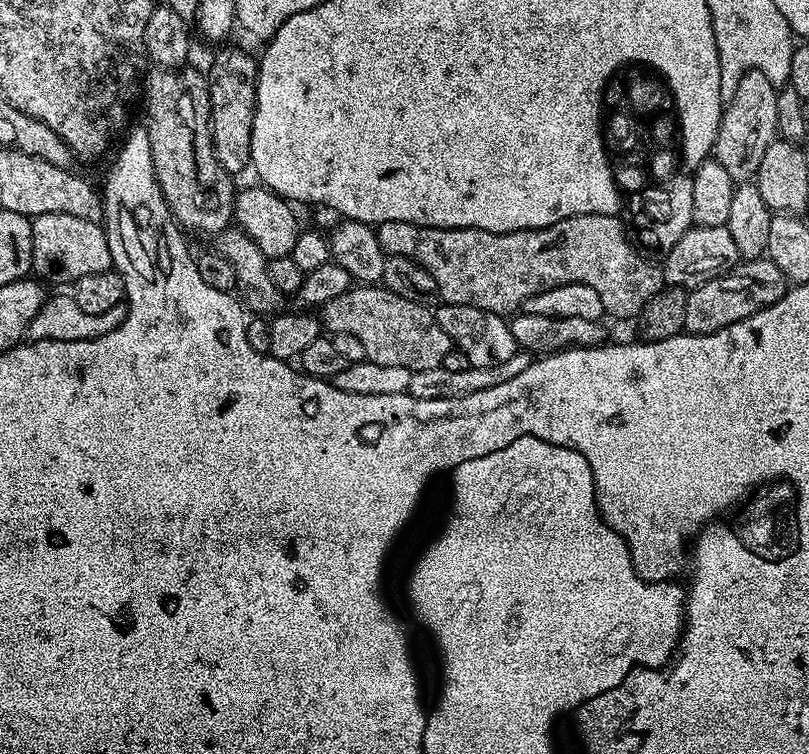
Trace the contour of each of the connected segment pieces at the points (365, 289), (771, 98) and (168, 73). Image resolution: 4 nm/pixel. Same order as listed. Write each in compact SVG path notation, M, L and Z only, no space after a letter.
M353 286L346 294L326 302L318 315L329 333L354 334L366 349L368 359L382 366L406 366L406 370L434 370L454 345L438 326L435 311L429 305L402 298L383 286Z
M749 67L738 82L738 90L724 105L714 158L730 173L734 182L751 181L762 162L762 154L766 154L766 146L770 146L770 142L777 139L777 91L777 85L772 84L760 68Z
M152 66L147 69L146 75L142 80L142 96L148 99L148 121L146 127L148 129L148 137L150 138L150 154L154 158L154 170L156 171L156 181L160 184L160 189L164 195L164 201L167 202L168 208L172 211L172 216L176 219L181 229L187 230L189 233L201 232L204 236L215 238L233 223L234 213L236 211L236 193L237 185L232 185L234 180L233 173L227 172L218 162L216 151L212 145L212 107L210 106L210 90L208 89L208 77L203 71L192 68L193 66L185 66L183 68L173 68L171 66Z

